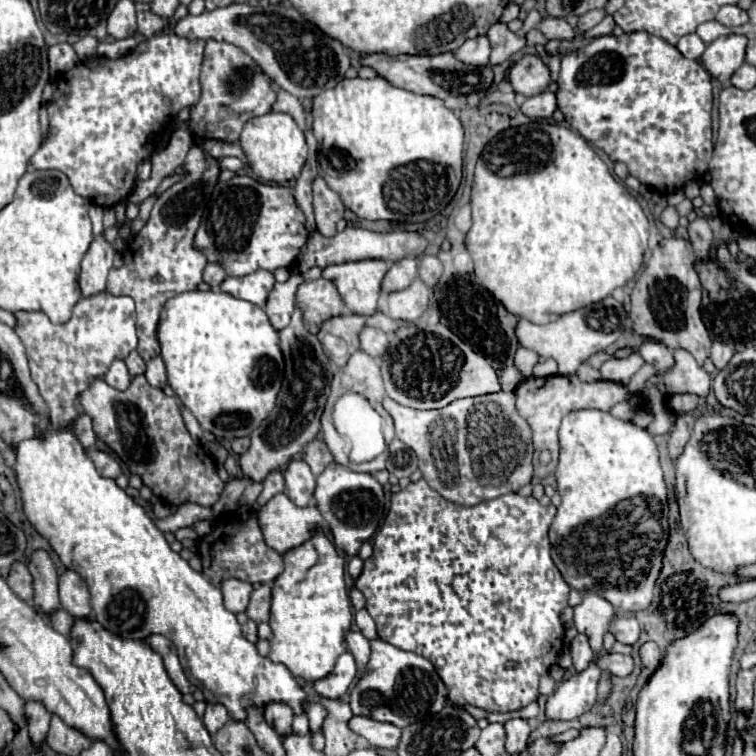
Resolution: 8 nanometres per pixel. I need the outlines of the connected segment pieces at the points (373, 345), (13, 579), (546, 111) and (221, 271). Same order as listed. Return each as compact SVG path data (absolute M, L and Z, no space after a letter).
M365 326L359 334L359 340L361 340L361 350L371 356L381 356L381 352L385 352L387 336L385 336L385 332L381 332L377 328Z
M13 562L11 570L9 570L9 576L5 578L9 588L19 596L23 598L25 602L31 602L33 600L33 588L31 588L31 574L27 570L27 566L23 562Z
M549 90L541 92L537 96L531 96L521 104L521 112L529 118L551 118L555 108L557 108L555 94Z
M219 262L207 264L207 268L205 268L205 272L203 272L203 280L205 280L207 284L211 284L211 286L217 288L225 278L227 278L227 272L225 272L225 268L223 268Z

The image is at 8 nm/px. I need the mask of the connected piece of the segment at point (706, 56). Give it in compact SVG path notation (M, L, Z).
M737 34L717 38L701 56L703 68L725 86L733 72L745 62L745 44L747 40Z

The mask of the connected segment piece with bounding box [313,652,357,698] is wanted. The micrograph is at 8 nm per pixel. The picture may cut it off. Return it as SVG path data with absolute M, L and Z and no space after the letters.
M343 652L339 658L337 658L337 664L335 664L335 670L321 678L321 680L315 680L313 682L313 688L319 696L325 696L325 698L343 698L355 678L355 672L357 672L357 666L355 666L355 660L349 652Z

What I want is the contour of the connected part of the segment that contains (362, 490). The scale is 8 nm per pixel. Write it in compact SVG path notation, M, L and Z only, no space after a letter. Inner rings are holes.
M331 462L317 476L317 488L313 496L321 516L331 528L335 546L347 552L349 556L357 556L359 546L375 534L375 530L381 526L385 516L383 486L375 480L375 476L367 472L353 472L337 462Z

